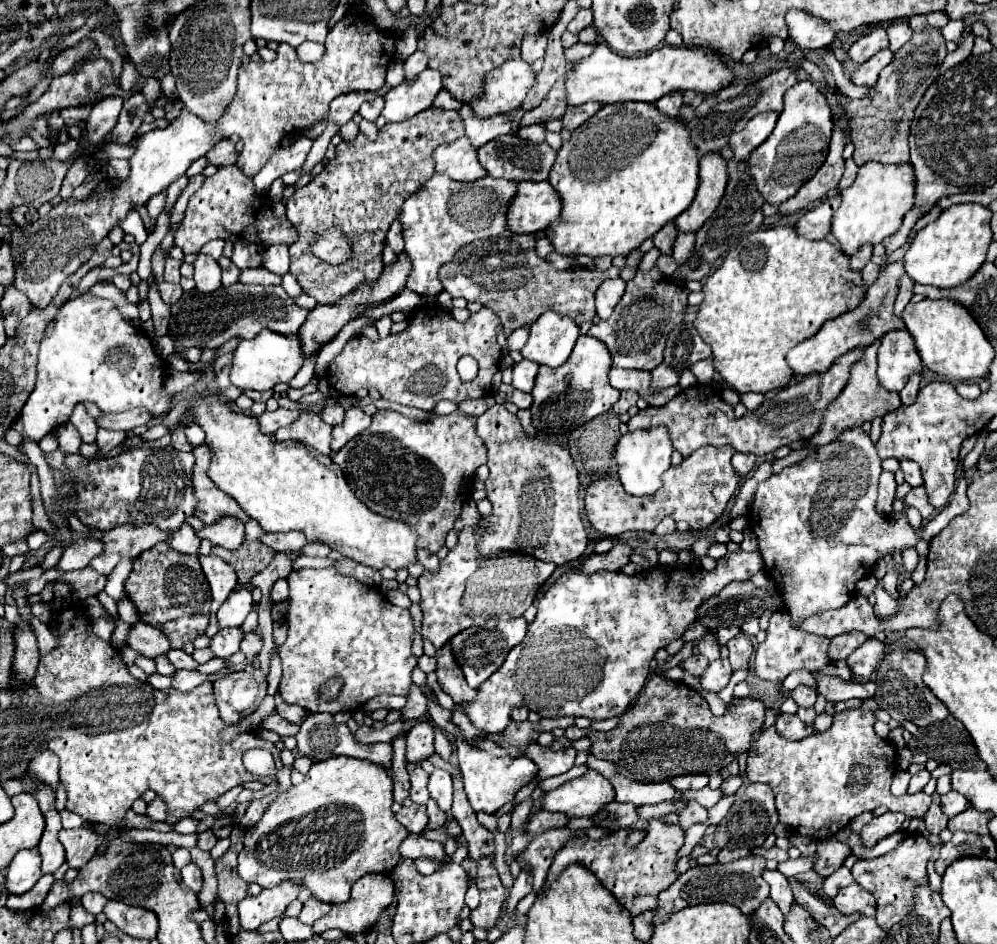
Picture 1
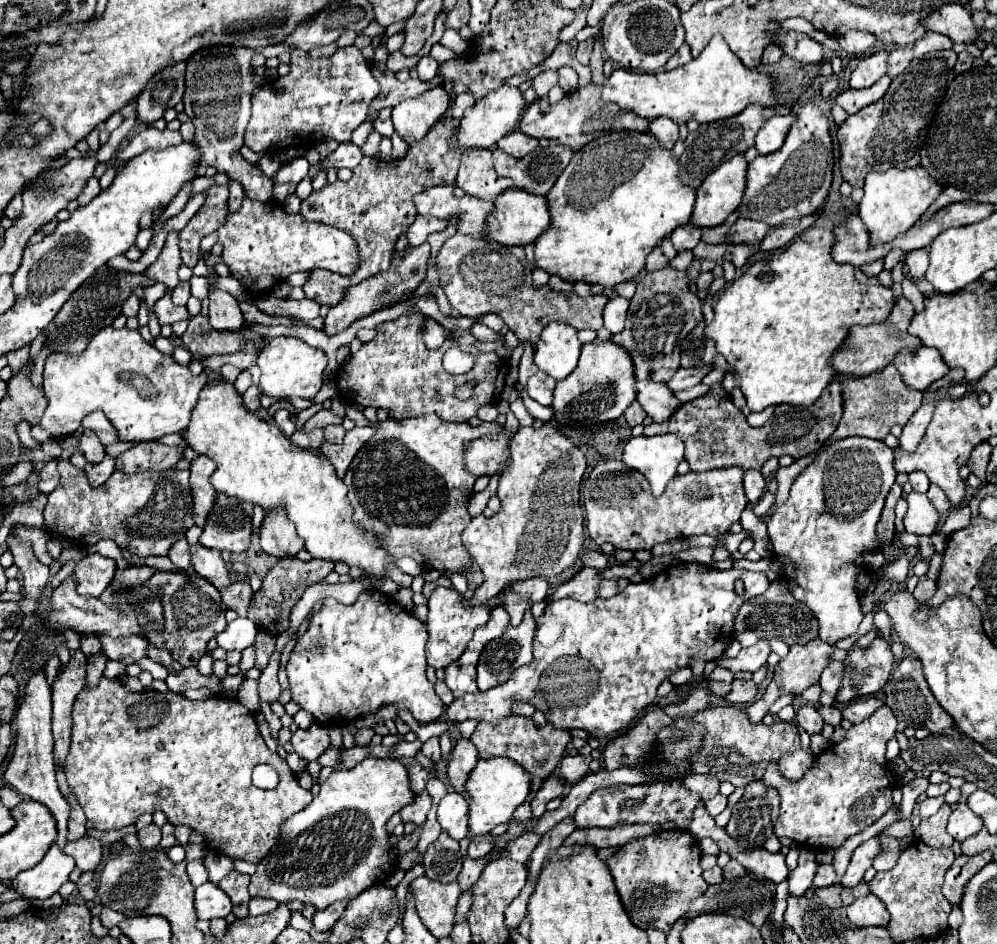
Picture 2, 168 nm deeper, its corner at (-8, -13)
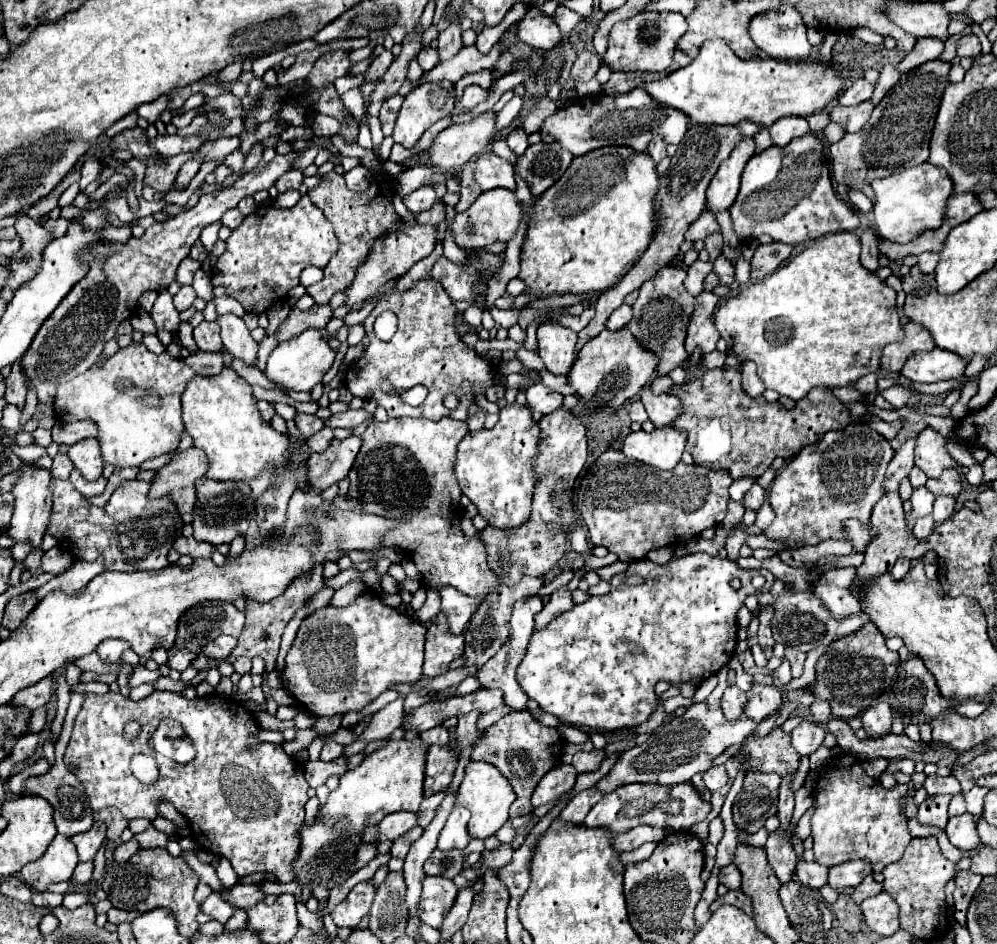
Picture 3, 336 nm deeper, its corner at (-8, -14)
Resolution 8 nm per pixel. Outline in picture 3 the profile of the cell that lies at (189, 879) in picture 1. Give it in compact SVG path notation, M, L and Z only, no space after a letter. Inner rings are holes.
M216 892L210 894L210 898L202 904L202 910L204 910L210 918L214 918L214 920L218 920L218 922L222 922L222 924L226 924L226 922L230 920L230 916L234 914L234 908L232 908L230 904L226 904Z

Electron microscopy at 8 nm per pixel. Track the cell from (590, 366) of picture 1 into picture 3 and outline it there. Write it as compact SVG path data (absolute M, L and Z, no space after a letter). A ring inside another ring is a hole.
M620 328L616 332L604 330L584 344L578 360L568 374L568 380L586 408L618 410L628 398L634 398L646 384L652 382L656 364L658 356L654 352L648 352L640 342L636 342L628 328Z

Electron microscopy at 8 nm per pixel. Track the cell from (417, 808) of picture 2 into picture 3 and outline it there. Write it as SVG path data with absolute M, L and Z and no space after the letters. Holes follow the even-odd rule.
M396 812L388 814L380 824L378 824L378 842L392 842L400 838L404 832L416 826L416 814L414 812Z

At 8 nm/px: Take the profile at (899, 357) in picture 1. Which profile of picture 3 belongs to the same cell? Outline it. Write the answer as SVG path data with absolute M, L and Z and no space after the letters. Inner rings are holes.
M934 348L930 352L916 352L908 358L902 376L912 382L942 382L942 380L960 380L964 376L966 364L970 360L960 360L954 352L944 352Z

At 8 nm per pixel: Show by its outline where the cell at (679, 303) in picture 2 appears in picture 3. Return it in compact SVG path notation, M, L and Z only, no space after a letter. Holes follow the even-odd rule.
M670 266L660 268L660 272L656 272L654 278L642 284L640 296L632 306L634 316L626 326L636 336L636 340L644 344L644 348L660 356L660 362L656 368L658 376L666 376L674 368L682 366L684 360L690 356L684 348L684 340L686 340L686 326L694 308L694 296L686 292L682 284L684 278L686 278L686 270L670 268Z

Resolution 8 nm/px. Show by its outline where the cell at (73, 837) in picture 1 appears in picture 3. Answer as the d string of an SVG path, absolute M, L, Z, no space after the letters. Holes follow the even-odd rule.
M94 822L92 828L88 832L80 832L76 836L72 836L70 840L74 842L74 846L78 848L78 856L82 862L92 860L100 848L100 844L106 838L106 824L104 822Z

